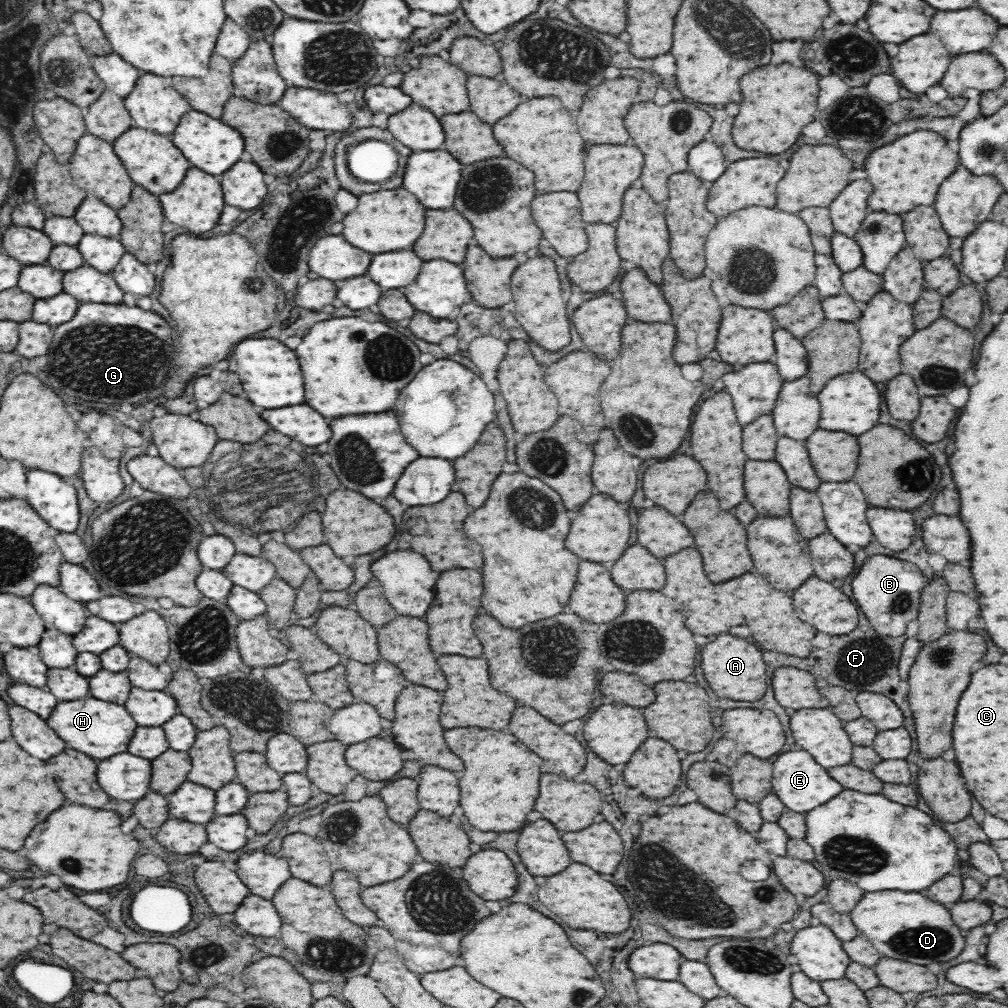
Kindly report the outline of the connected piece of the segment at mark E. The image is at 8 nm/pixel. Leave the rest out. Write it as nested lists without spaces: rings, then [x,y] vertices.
[[[785,752],[778,756],[774,762],[772,786],[773,792],[778,794],[778,798],[785,804],[786,808],[794,812],[808,812],[820,804],[826,804],[830,798],[840,794],[844,786],[840,786],[836,780],[828,776],[828,772],[814,762],[814,758],[806,752]]]

